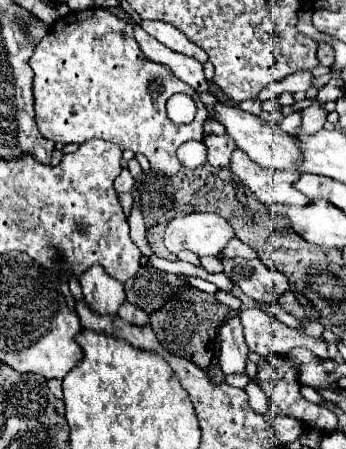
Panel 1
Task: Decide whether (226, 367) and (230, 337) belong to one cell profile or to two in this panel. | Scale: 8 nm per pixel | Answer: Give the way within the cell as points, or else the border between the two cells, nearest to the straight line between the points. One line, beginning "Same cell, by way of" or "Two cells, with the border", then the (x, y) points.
Same cell, by way of (228, 352)

